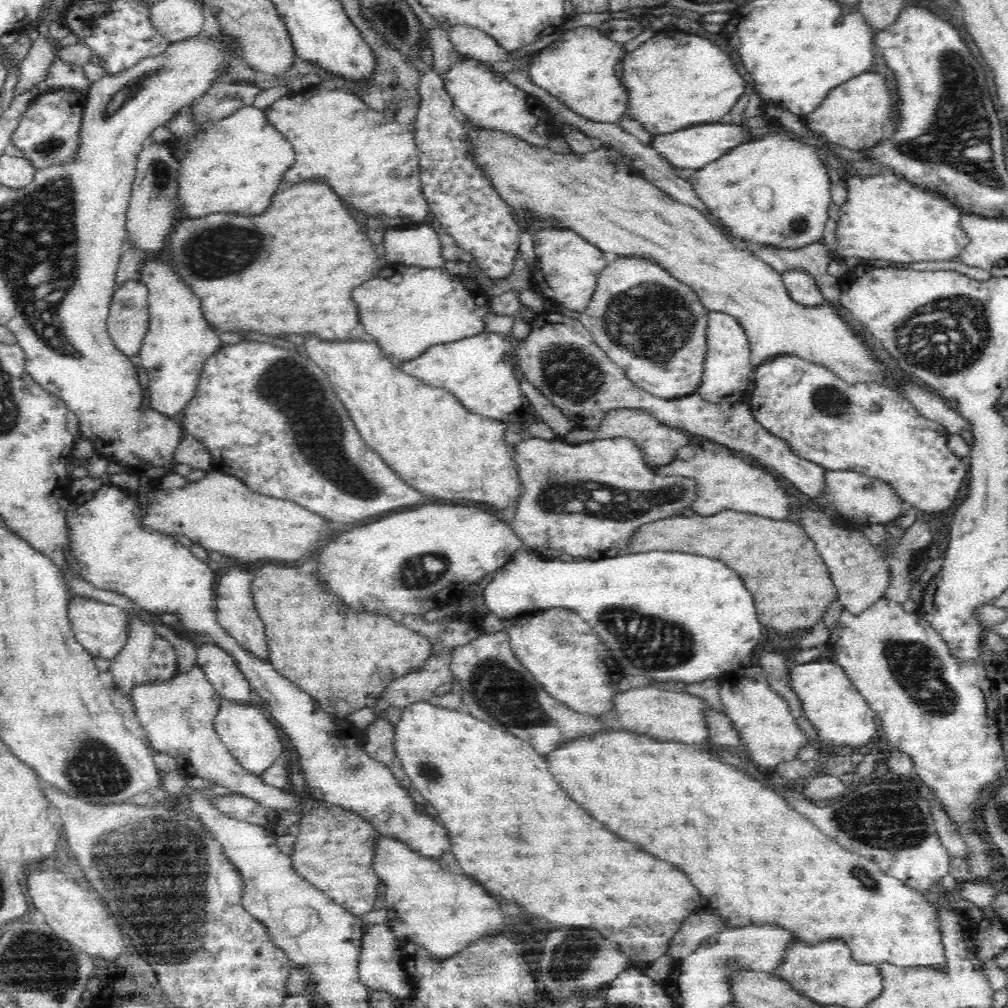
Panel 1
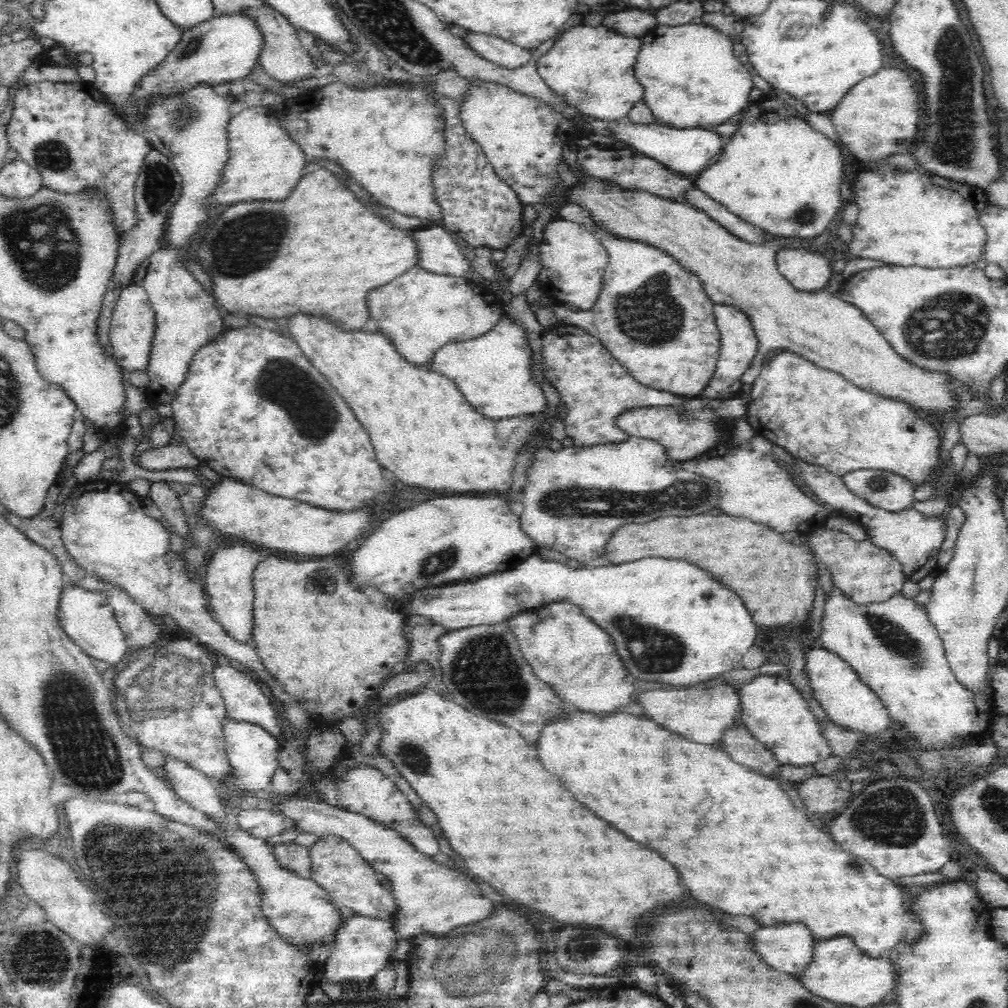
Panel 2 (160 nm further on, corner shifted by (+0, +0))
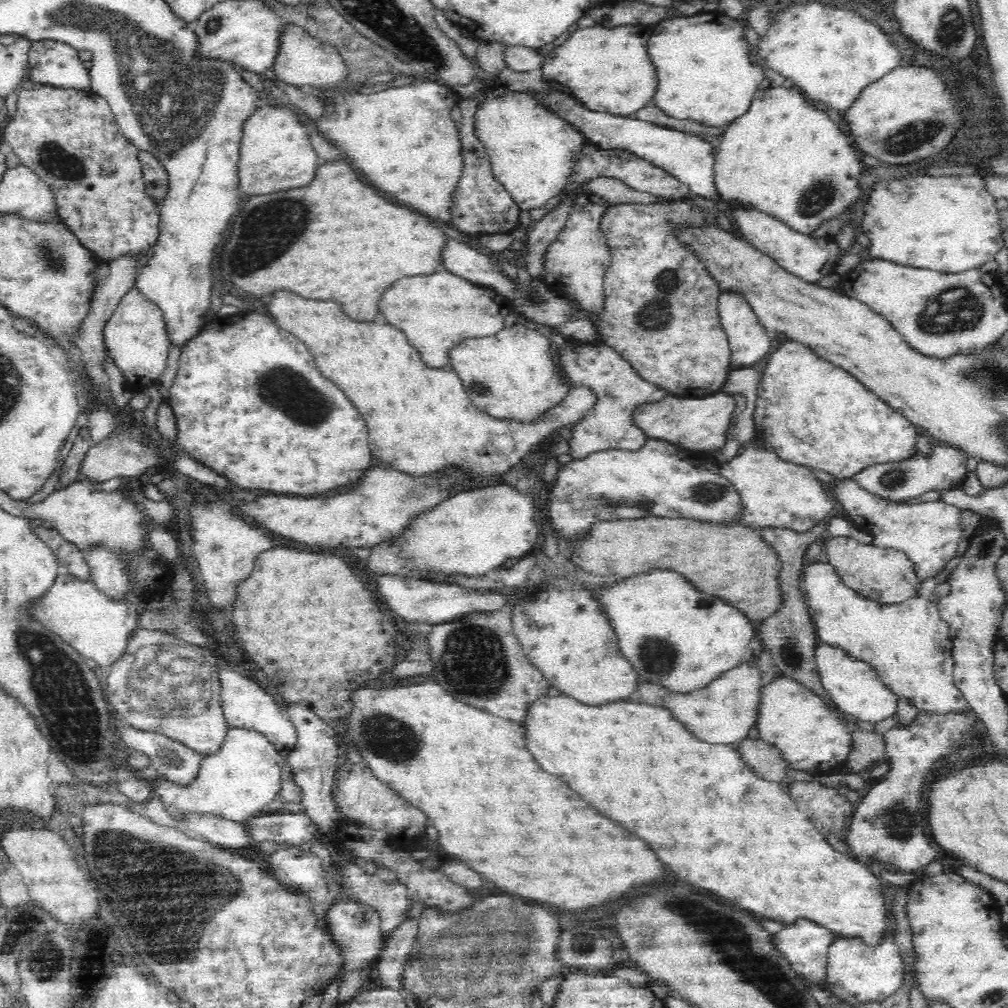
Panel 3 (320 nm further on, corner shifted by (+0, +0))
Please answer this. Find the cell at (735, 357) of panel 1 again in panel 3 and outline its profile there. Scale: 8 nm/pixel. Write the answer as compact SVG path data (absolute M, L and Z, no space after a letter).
M735 290L723 291L719 296L718 310L722 327L728 334L728 341L730 348L732 348L732 370L748 368L770 352L772 338L770 338L768 330L762 327L762 322L741 292Z

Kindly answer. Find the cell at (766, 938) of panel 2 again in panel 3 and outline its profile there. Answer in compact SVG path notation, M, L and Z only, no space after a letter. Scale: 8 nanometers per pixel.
M799 919L773 935L773 943L802 980L823 987L827 980L829 948L836 938L835 932L828 928L820 928L816 922Z

